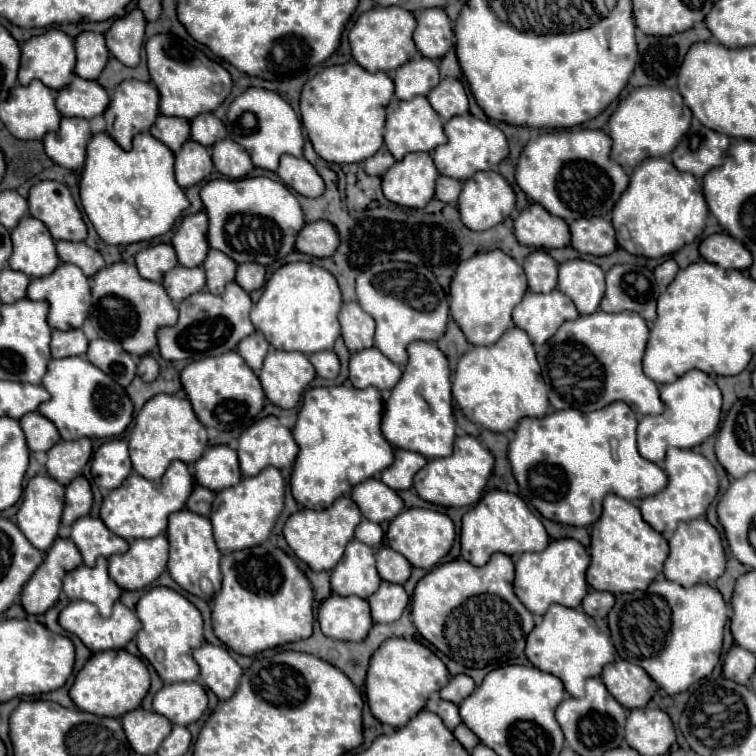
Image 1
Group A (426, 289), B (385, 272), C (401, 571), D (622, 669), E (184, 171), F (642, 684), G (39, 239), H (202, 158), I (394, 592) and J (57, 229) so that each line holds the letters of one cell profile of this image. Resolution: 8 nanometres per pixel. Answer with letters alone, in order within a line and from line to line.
A B
C
D F
E H
G
I
J

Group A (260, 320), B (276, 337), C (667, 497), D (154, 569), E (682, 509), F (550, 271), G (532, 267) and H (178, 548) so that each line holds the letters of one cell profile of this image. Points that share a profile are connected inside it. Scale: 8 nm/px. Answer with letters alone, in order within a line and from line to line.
A B
C E
D
F G
H

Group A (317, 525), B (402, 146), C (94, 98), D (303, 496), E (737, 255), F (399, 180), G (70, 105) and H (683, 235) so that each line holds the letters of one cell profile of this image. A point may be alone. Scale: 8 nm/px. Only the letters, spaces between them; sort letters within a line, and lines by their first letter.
A
B
C G
D
E
F
H

